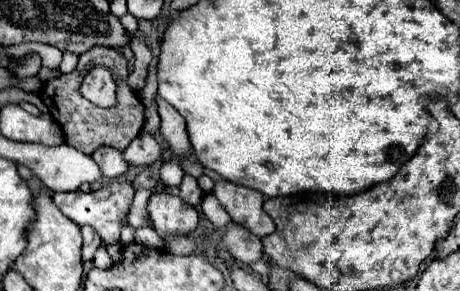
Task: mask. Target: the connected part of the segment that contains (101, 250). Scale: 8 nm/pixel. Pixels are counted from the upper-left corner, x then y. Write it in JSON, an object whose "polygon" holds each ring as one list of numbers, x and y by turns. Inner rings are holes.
{"polygon":[[101,244,101,246,97,248,97,252,95,252,95,258,93,258,93,264,95,264,97,268,109,268,109,266,113,264,111,256,107,254,107,248,105,248,105,244]]}

